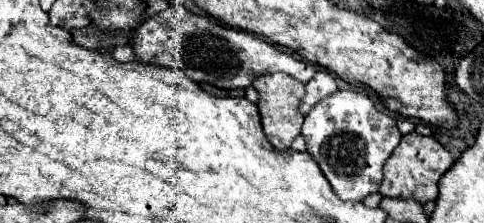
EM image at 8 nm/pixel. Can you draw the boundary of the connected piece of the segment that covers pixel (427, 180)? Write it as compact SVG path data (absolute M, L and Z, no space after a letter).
M416 131L408 133L402 137L400 145L386 161L380 193L384 197L402 197L402 199L414 197L416 201L422 201L422 203L434 201L438 197L438 181L452 167L452 163L454 163L452 155L434 137L424 137L424 135L418 135Z

